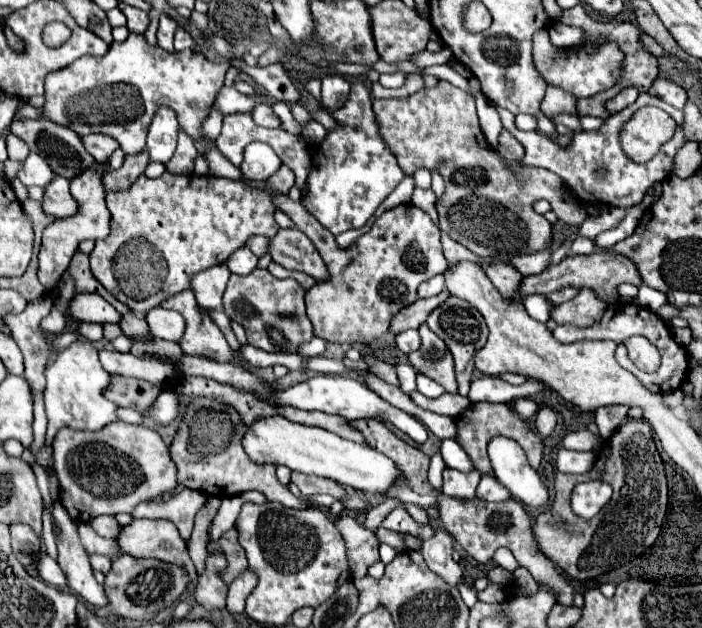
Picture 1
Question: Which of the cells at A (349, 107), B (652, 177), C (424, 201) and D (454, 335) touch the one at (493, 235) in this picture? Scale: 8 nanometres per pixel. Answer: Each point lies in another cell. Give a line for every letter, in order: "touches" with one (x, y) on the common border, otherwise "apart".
A: touches (385, 140)
B: touches (549, 170)
C: touches (436, 210)
D: apart

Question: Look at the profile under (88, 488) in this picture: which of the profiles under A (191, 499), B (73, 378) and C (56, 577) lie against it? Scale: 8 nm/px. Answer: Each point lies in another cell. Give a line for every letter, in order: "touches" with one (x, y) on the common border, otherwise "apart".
A: touches (144, 501)
B: touches (81, 429)
C: apart

